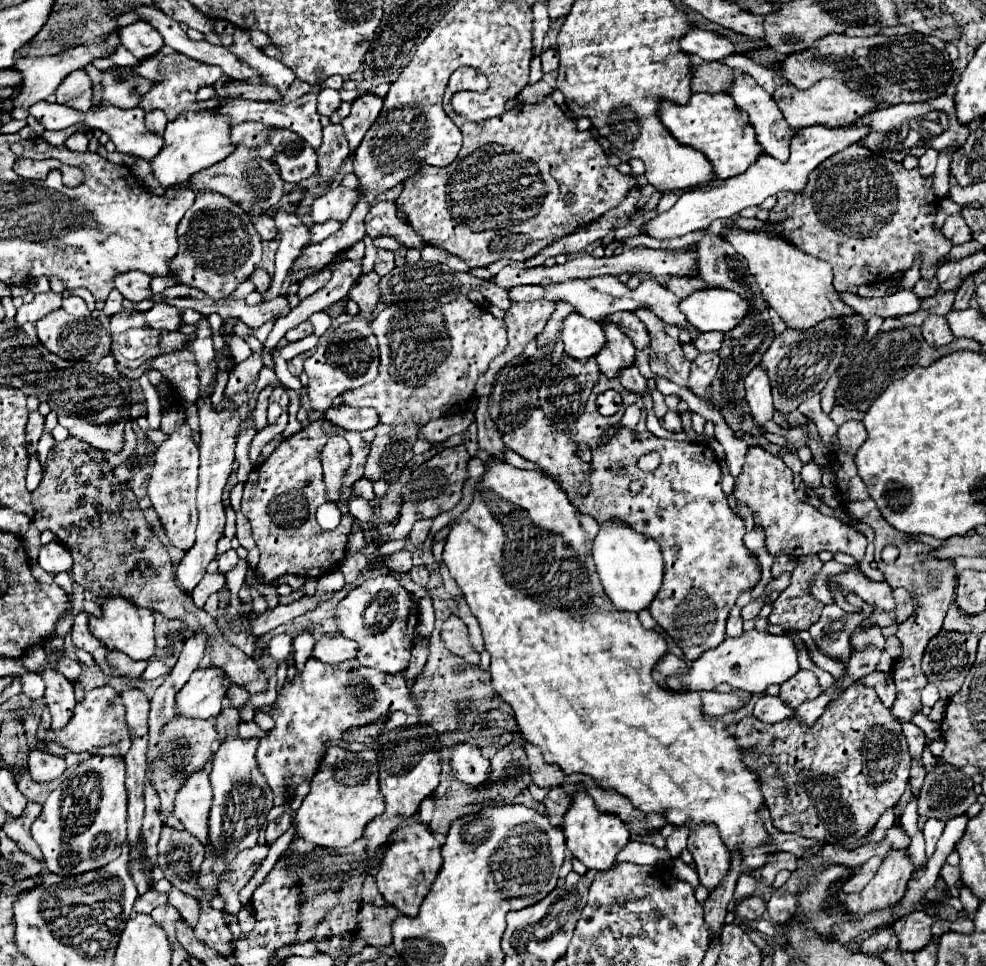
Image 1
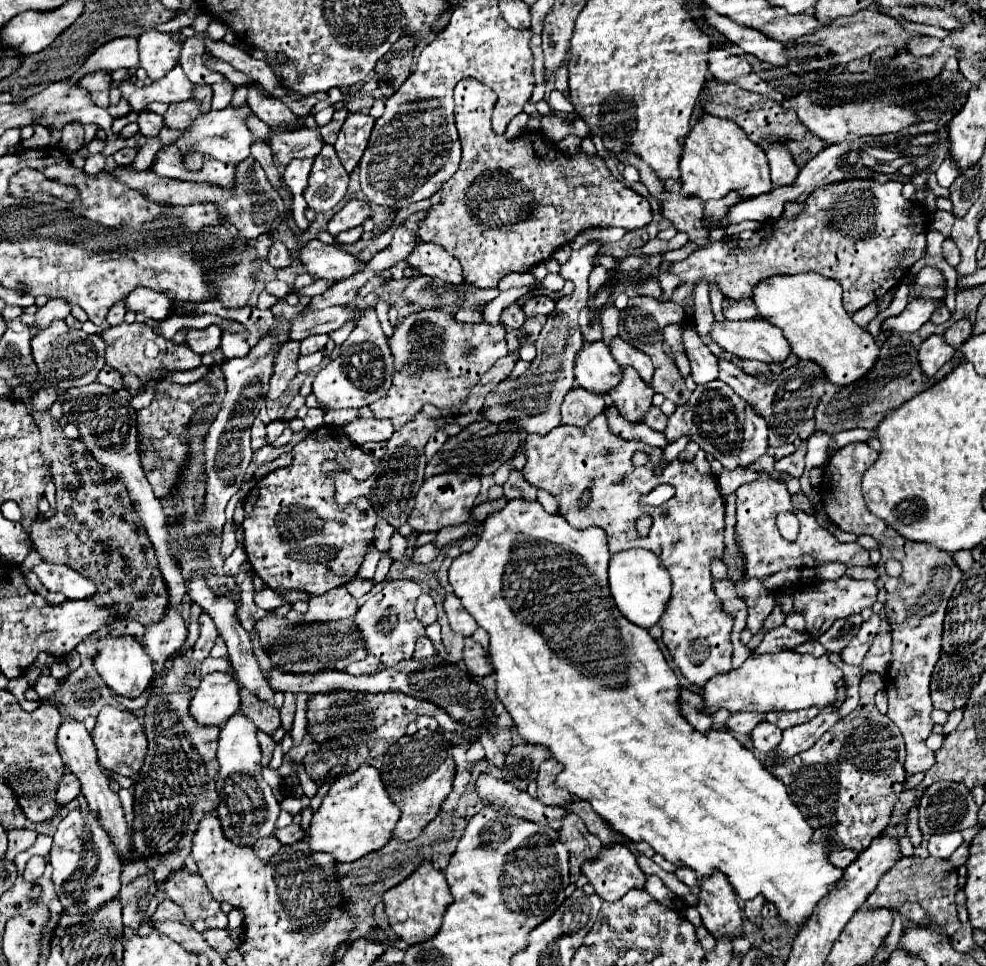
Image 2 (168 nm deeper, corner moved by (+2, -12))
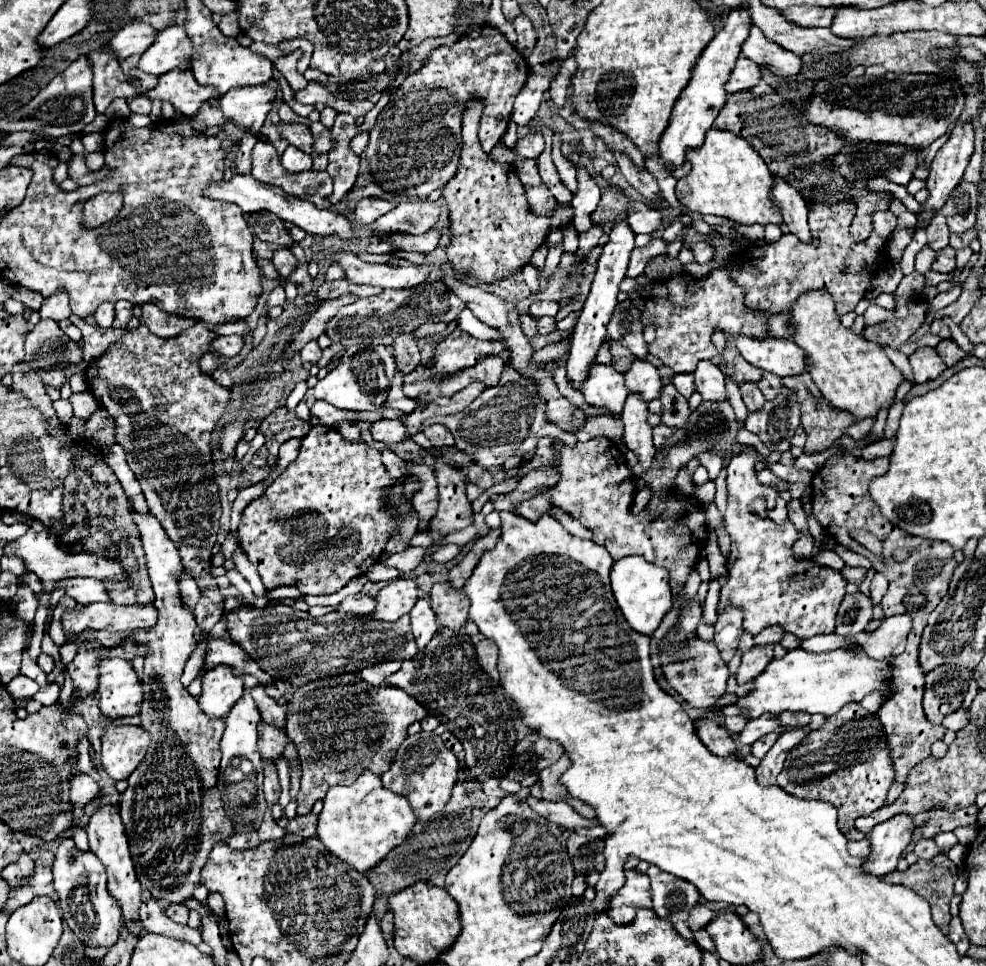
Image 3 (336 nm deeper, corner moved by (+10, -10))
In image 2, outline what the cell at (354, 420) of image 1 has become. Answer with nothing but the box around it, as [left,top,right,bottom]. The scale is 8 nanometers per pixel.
[344,418,394,444]

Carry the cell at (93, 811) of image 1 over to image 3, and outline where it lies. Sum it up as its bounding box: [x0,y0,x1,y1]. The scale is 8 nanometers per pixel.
[52,838,120,946]

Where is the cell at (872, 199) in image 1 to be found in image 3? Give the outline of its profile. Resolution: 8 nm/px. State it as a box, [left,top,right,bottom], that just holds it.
[730,194,896,316]

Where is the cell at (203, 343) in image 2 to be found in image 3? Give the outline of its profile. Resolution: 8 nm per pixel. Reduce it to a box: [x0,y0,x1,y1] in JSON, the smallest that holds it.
[210,336,242,356]

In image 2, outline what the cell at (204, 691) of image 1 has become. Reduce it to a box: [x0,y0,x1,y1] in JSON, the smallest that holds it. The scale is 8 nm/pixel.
[190,672,240,726]

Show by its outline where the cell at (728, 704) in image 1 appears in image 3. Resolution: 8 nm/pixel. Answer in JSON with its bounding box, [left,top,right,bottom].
[736,714,786,746]

